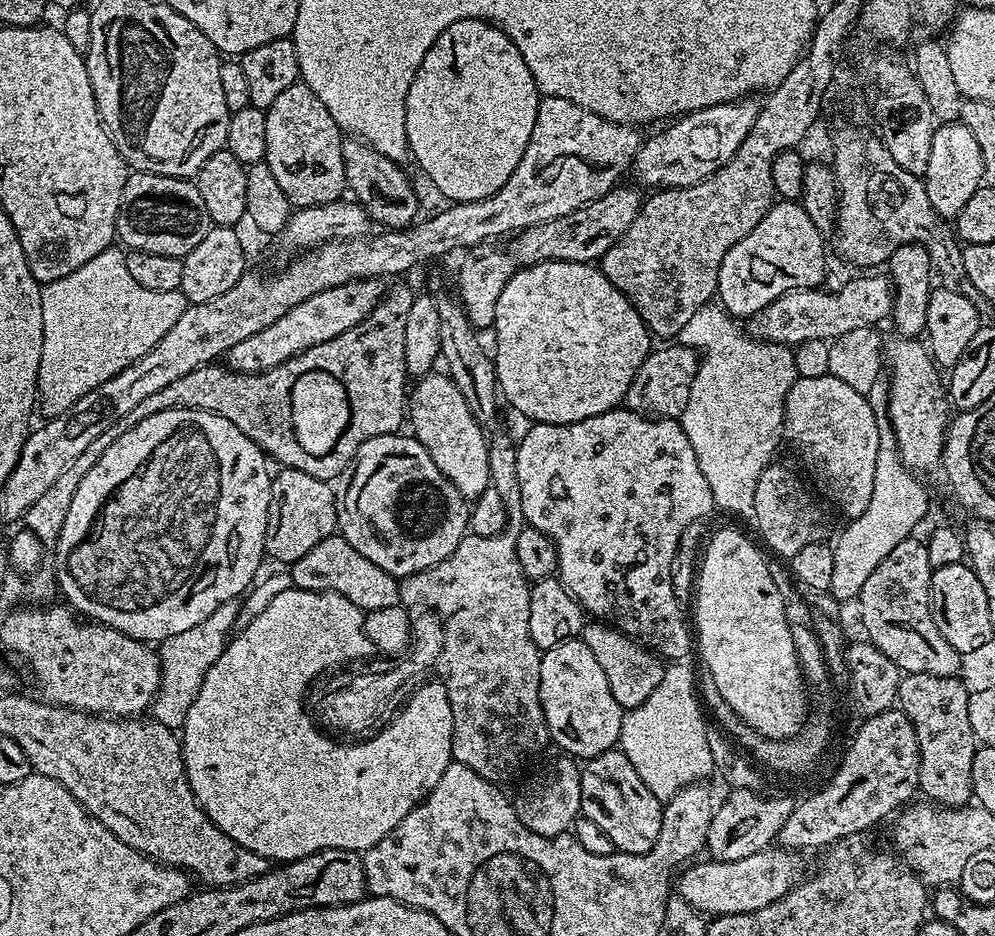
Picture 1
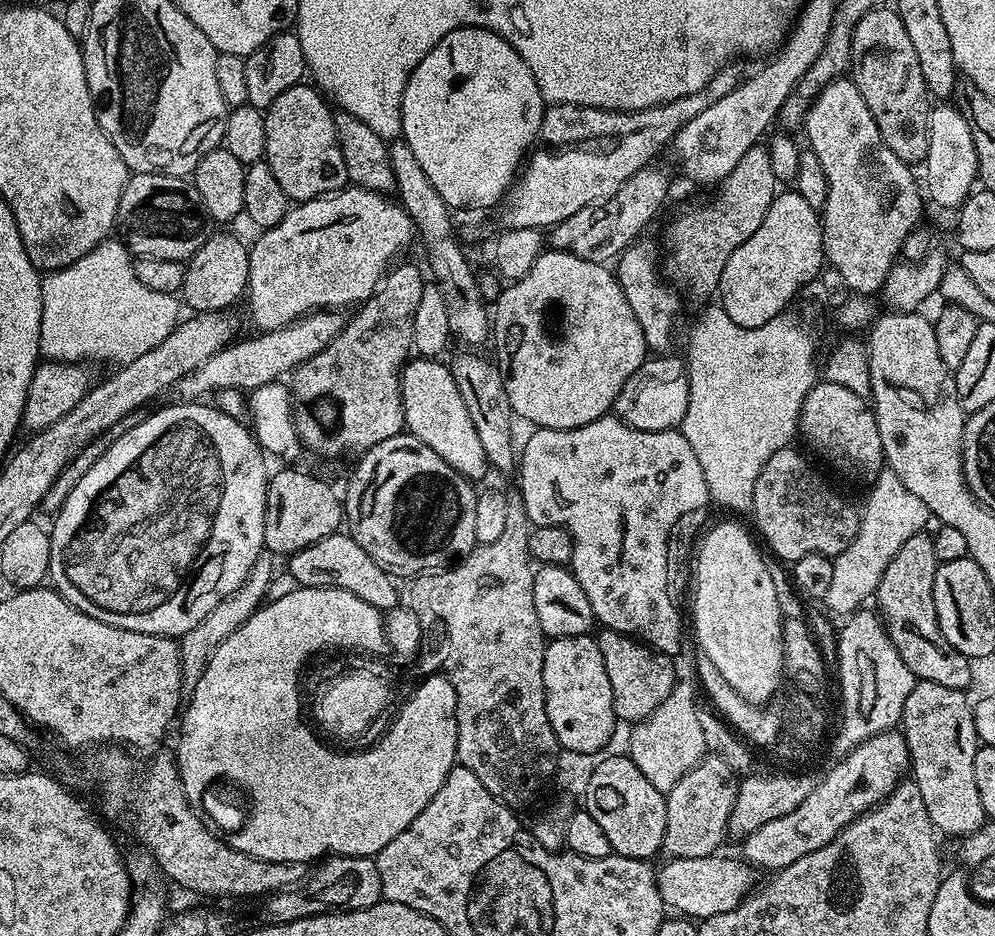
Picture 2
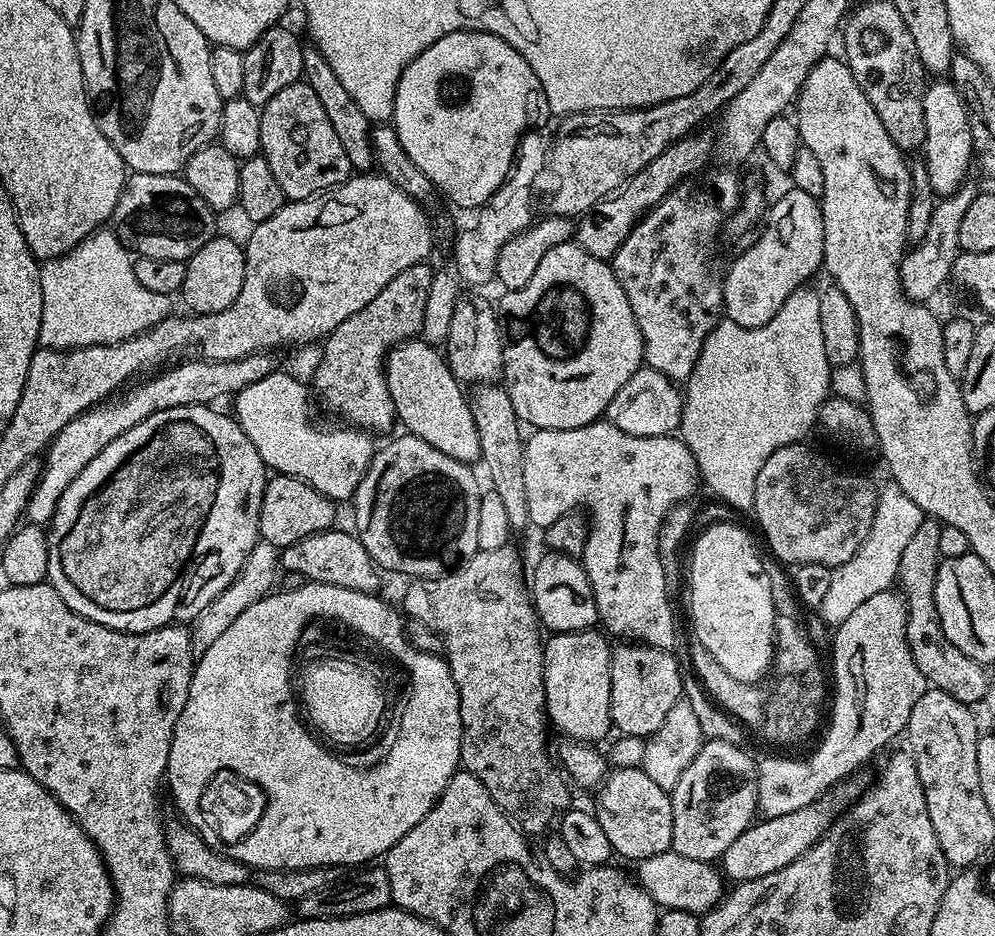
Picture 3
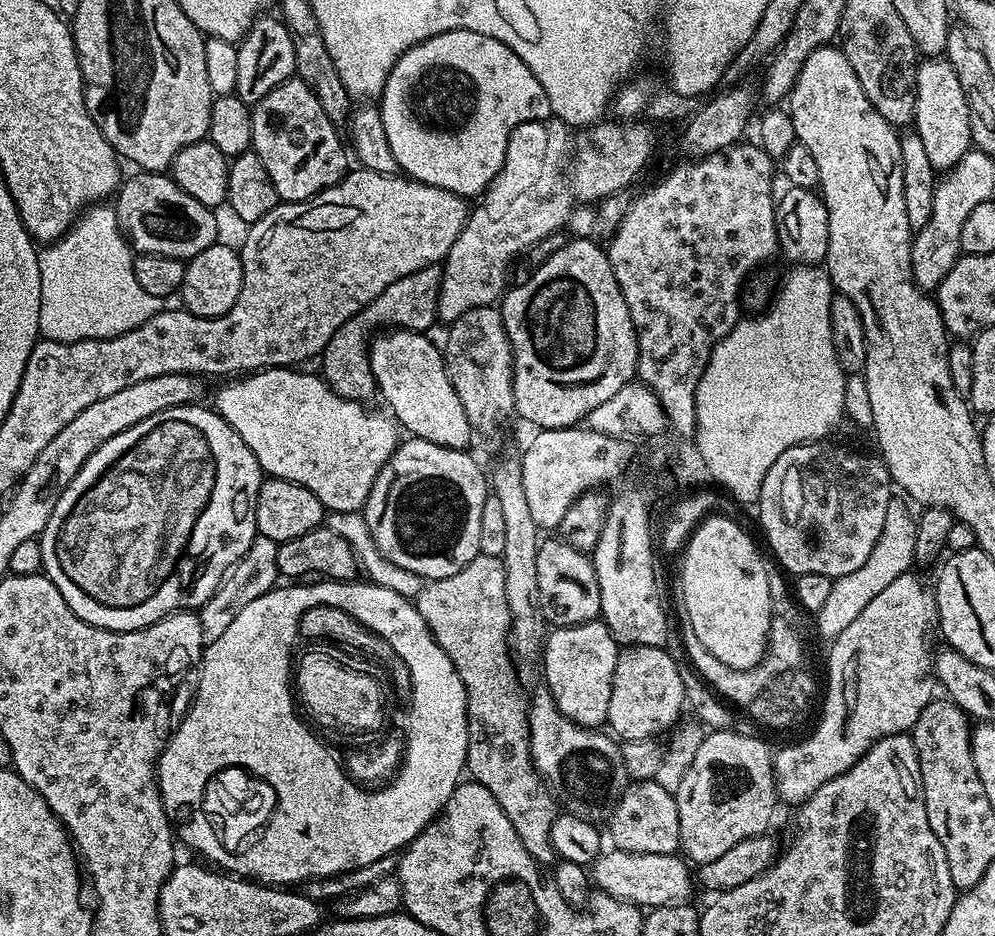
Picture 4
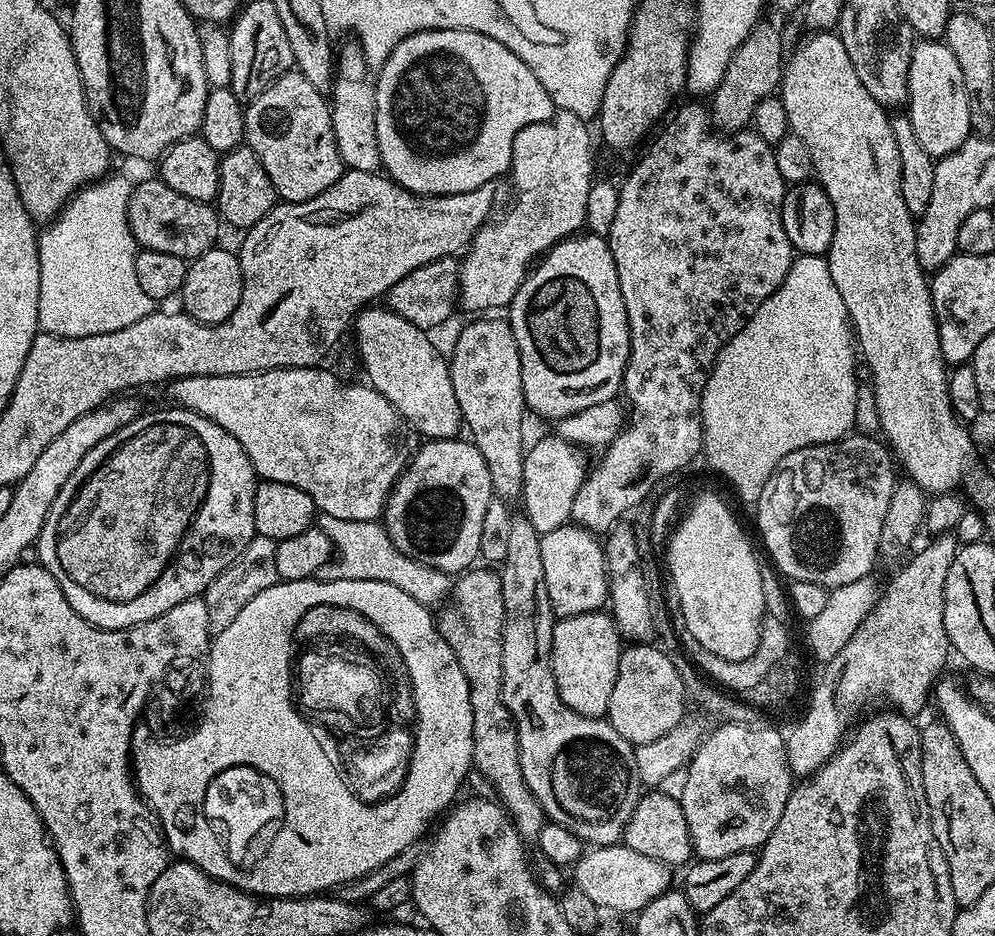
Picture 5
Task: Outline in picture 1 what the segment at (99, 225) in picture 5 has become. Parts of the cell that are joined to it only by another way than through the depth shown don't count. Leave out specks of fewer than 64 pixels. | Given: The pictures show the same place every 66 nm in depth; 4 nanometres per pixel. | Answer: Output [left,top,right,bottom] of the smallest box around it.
[38,246,189,417]

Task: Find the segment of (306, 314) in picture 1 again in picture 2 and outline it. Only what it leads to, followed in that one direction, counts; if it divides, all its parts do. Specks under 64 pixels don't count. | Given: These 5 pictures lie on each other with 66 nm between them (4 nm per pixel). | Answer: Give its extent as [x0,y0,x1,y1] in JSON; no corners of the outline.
[174,310,346,402]

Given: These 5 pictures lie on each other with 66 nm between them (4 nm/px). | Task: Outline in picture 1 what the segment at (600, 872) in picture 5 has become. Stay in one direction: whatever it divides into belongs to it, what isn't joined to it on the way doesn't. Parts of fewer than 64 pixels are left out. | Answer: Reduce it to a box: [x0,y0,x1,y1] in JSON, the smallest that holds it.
[679,846,802,918]

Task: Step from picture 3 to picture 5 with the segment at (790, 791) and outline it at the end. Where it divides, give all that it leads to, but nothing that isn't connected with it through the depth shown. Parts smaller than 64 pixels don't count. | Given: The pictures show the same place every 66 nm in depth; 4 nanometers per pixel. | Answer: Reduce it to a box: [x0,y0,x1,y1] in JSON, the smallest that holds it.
[784,534,956,778]

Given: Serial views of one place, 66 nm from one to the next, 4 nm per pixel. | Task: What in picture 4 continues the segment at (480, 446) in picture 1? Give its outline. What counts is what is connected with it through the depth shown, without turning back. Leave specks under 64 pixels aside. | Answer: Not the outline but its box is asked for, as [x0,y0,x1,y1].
[368,328,474,449]

